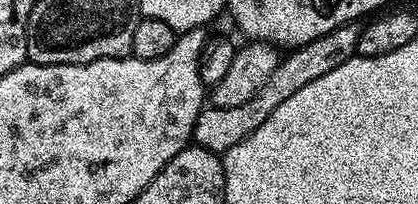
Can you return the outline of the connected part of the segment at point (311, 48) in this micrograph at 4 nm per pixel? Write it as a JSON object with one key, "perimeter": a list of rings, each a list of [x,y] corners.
{"perimeter":[[[357,22],[345,23],[332,29],[332,33],[324,33],[324,37],[316,37],[316,41],[308,41],[308,45],[293,48],[287,54],[290,56],[287,59],[285,56],[279,62],[270,80],[253,97],[244,101],[244,105],[232,105],[232,109],[207,106],[198,114],[198,120],[194,126],[193,142],[197,146],[215,153],[224,153],[228,149],[232,149],[232,145],[236,145],[244,137],[248,137],[253,131],[260,129],[260,125],[264,125],[264,121],[268,121],[268,117],[272,117],[272,109],[276,109],[276,105],[281,105],[283,101],[288,101],[288,97],[292,97],[292,93],[304,89],[304,85],[308,85],[308,81],[316,81],[316,77],[324,77],[324,73],[336,69],[336,65],[353,59],[358,50],[359,30]]]}

